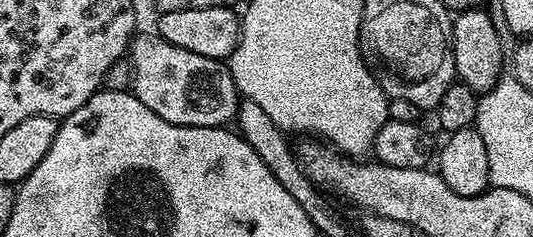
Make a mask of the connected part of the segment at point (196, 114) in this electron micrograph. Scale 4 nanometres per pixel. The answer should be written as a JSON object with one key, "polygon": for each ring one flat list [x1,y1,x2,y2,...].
{"polygon":[[157,34,135,35,130,41,128,59,133,68,134,96,148,110,160,114,164,122,193,128,221,128,237,117,240,93,223,61,209,60,204,54,172,46,172,42]]}

